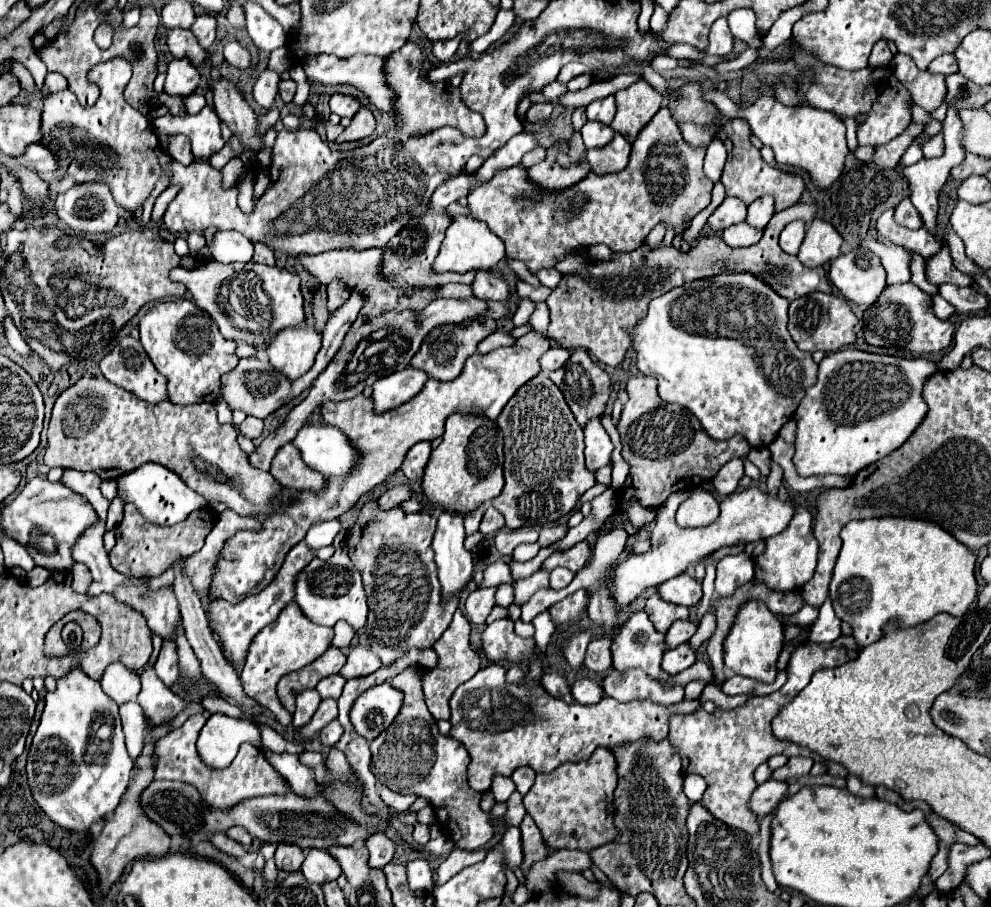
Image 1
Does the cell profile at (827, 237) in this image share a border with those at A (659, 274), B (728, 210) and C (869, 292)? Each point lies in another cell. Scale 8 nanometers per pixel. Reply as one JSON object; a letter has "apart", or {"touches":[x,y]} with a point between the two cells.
{"A":{"touches":[806,265]},"B":"apart","C":{"touches":[835,257]}}

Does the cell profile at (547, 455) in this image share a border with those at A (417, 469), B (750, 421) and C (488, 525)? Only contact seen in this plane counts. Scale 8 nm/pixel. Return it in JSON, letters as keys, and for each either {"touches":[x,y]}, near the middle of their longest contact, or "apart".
{"A":"apart","B":"apart","C":{"touches":[500,513]}}

